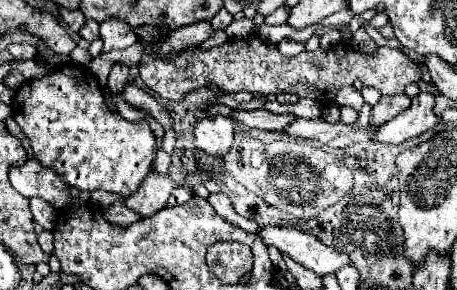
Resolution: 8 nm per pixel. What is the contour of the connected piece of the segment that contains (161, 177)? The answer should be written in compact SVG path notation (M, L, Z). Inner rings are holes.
M152 170L142 180L140 188L124 200L124 204L130 210L136 210L138 214L142 214L142 218L148 218L166 206L166 200L176 186L178 184L172 178L168 178L166 174L158 174L156 170Z

